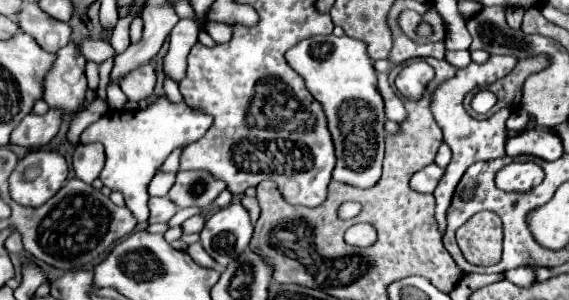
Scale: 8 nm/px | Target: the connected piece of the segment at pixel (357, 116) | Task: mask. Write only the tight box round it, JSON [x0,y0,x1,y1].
[284,36,384,188]

